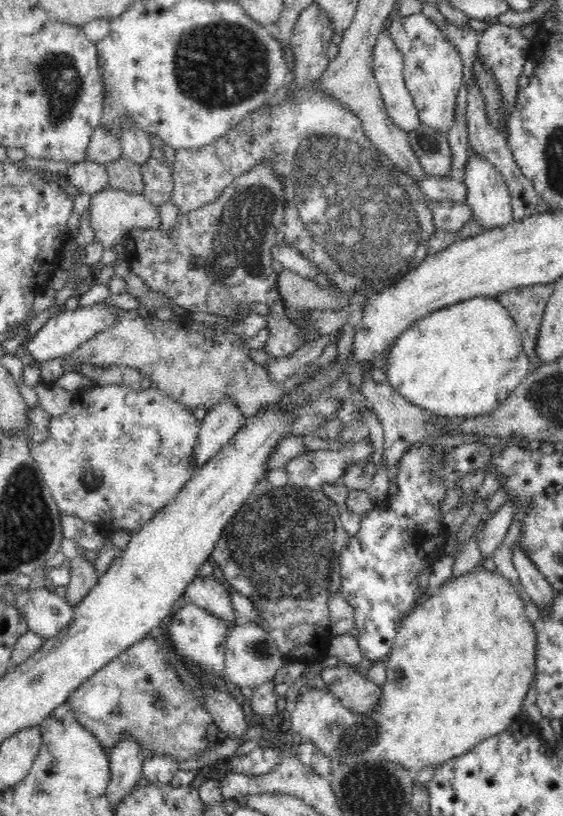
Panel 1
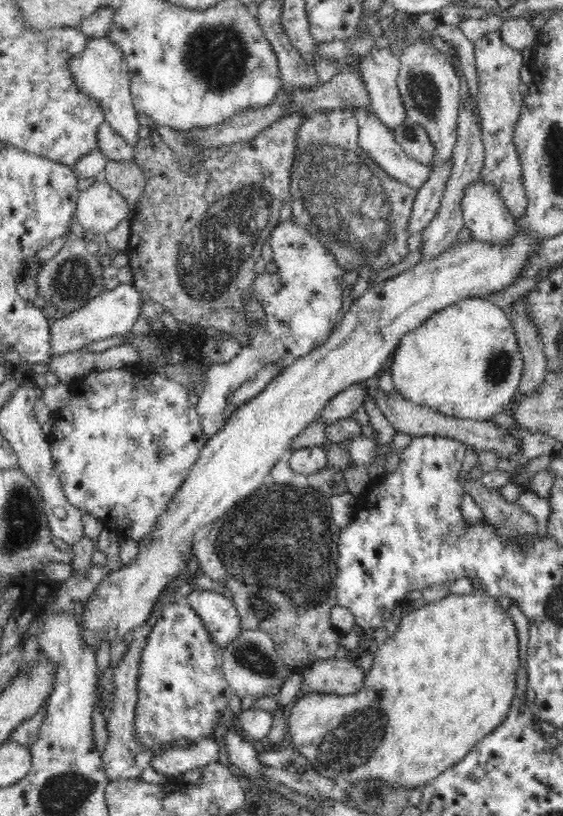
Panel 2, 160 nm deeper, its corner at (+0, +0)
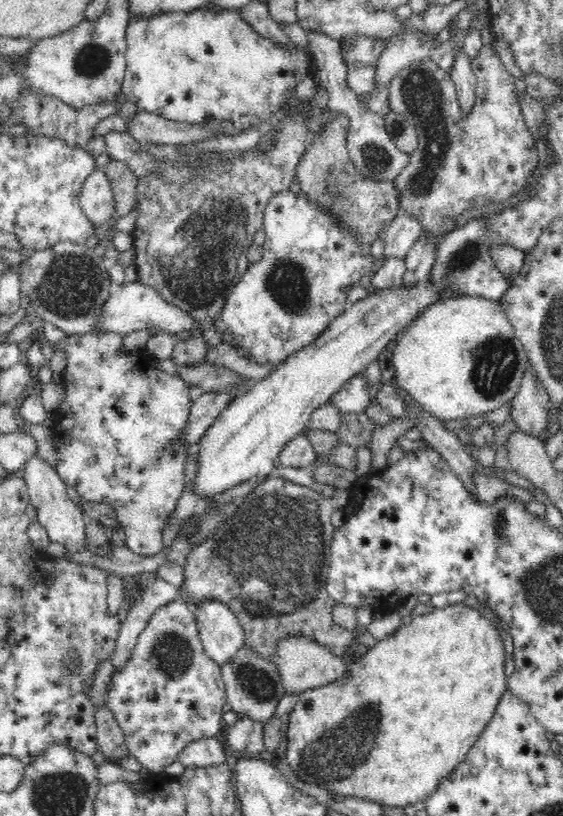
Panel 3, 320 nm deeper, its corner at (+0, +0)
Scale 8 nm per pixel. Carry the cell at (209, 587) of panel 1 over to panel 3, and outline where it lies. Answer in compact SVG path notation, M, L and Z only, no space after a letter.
M204 600L204 602L194 606L193 611L197 617L199 635L201 636L205 653L220 667L228 664L228 660L232 660L238 650L245 646L245 634L236 615L226 604L219 600Z

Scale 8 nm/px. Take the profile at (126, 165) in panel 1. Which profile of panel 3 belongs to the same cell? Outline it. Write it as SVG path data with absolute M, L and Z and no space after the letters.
M111 159L105 166L105 173L110 179L111 188L116 201L116 211L112 221L124 217L134 208L138 207L138 186L139 178L124 162Z

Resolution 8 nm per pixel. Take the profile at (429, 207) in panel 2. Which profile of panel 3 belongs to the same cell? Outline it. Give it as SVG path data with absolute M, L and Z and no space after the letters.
M406 212L396 216L382 236L386 259L393 257L405 260L414 243L422 238L423 232L418 219L406 215Z

